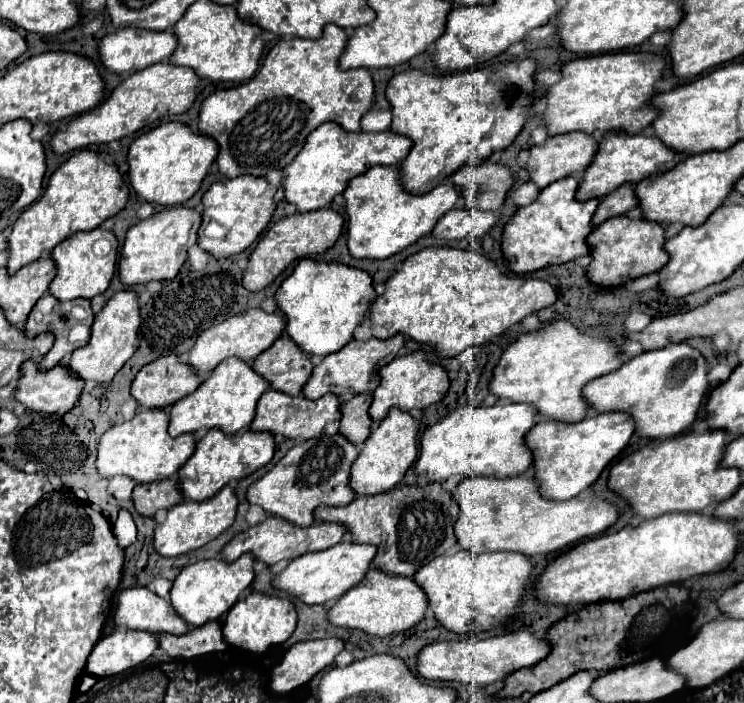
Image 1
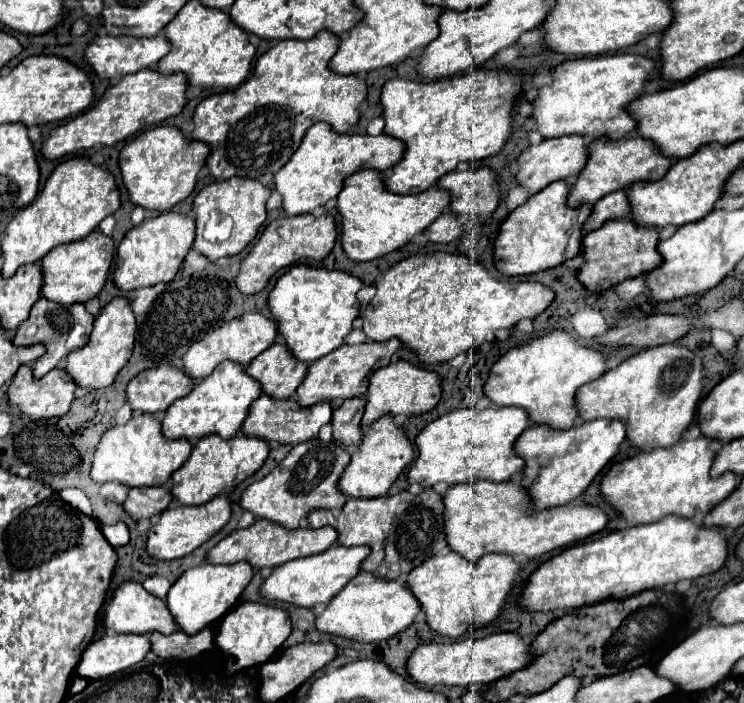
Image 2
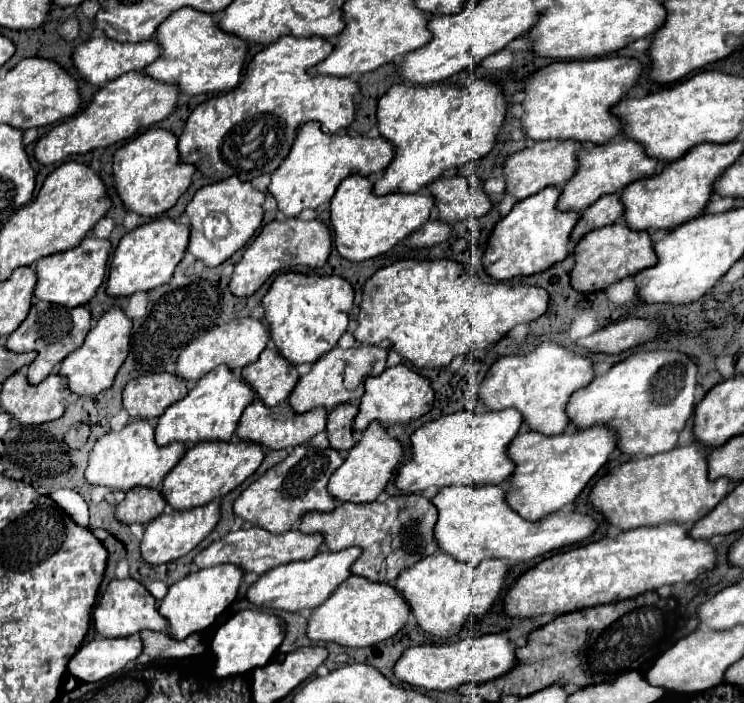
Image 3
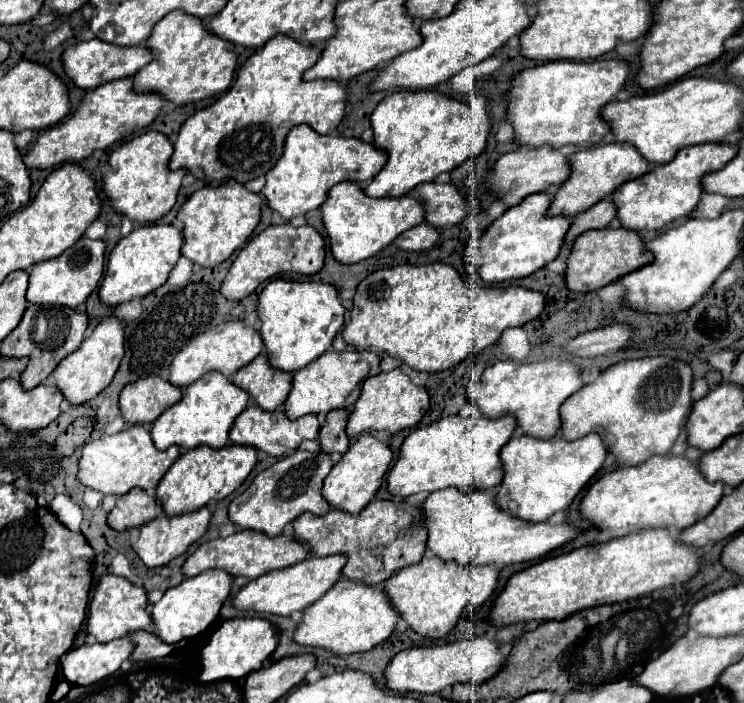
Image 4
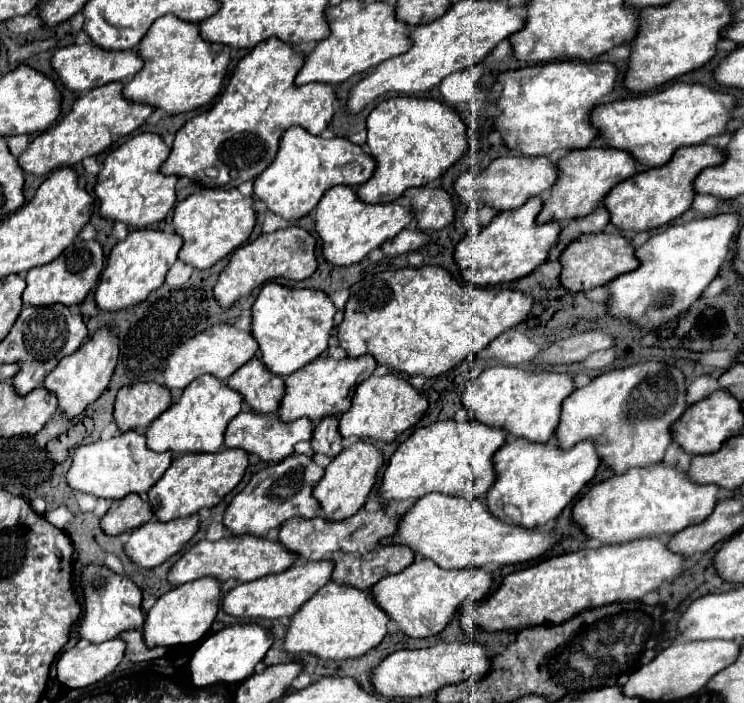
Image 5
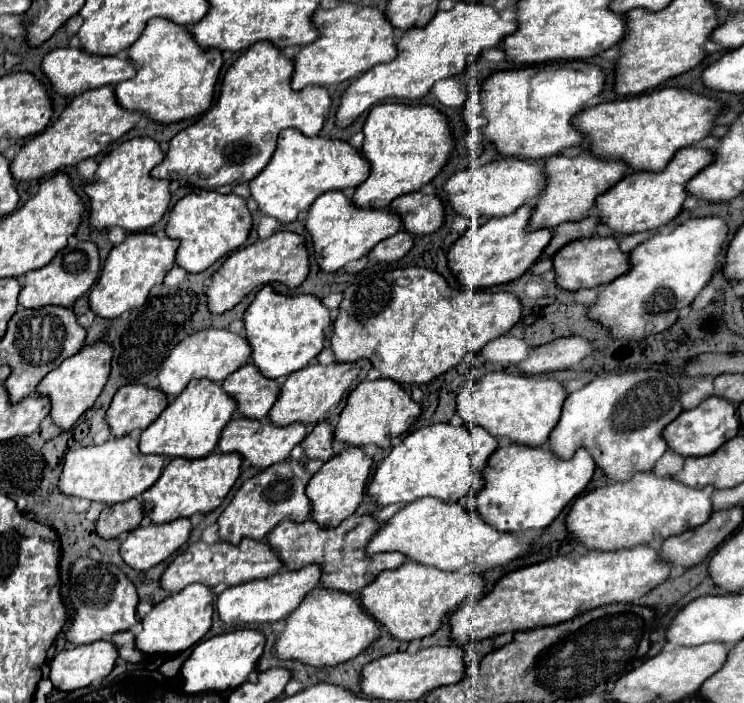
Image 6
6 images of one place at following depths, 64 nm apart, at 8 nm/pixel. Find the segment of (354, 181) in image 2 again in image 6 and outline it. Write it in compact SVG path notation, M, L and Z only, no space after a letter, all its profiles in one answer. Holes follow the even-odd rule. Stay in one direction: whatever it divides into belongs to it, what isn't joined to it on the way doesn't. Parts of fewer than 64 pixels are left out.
M334 190L320 194L312 202L304 226L312 238L314 258L318 262L320 270L324 270L324 272L336 272L344 264L366 256L378 242L386 240L388 236L392 236L400 230L398 220L394 220L394 216L390 216L390 212L386 212L386 208L358 210L358 208L354 208L354 204L350 204L350 198L344 196L344 192L334 192Z

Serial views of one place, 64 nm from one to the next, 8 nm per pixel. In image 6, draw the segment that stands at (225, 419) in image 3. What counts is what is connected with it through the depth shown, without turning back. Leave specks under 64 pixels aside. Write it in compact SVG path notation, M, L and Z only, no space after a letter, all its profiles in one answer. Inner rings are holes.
M192 380L184 392L172 400L166 410L140 434L138 450L166 458L196 460L216 450L222 428L234 416L234 404L222 396L222 388L210 380Z

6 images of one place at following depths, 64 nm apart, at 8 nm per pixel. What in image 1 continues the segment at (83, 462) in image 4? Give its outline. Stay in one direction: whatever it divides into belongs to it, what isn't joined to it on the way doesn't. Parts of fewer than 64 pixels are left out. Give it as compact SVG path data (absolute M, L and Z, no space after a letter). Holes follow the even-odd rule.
M140 410L128 422L112 426L98 444L96 470L102 478L128 476L136 484L160 482L174 478L174 474L184 466L184 462L194 454L196 440L192 434L182 434L172 438L168 434L168 414L166 410Z

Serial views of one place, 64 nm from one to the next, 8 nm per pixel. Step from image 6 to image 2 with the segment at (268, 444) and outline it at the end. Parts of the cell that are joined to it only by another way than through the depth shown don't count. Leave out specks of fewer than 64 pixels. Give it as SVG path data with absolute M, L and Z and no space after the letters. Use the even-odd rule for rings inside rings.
M260 396L250 406L248 416L242 424L242 432L244 432L244 436L262 438L266 442L276 440L280 444L296 446L296 444L312 440L318 434L318 430L330 422L330 416L332 416L330 402L320 402L310 408L300 408L292 398L290 400L266 400L266 396Z

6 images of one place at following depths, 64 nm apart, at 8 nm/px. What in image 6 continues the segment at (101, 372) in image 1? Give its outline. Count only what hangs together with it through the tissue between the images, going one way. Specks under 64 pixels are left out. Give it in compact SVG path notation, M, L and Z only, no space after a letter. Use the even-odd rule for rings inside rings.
M96 342L88 348L82 348L78 354L64 360L54 372L50 372L48 376L42 378L36 392L38 392L38 396L50 398L50 418L58 428L62 428L62 430L72 428L72 424L96 402L96 398L100 396L100 392L108 380L110 360L112 360L110 344Z

